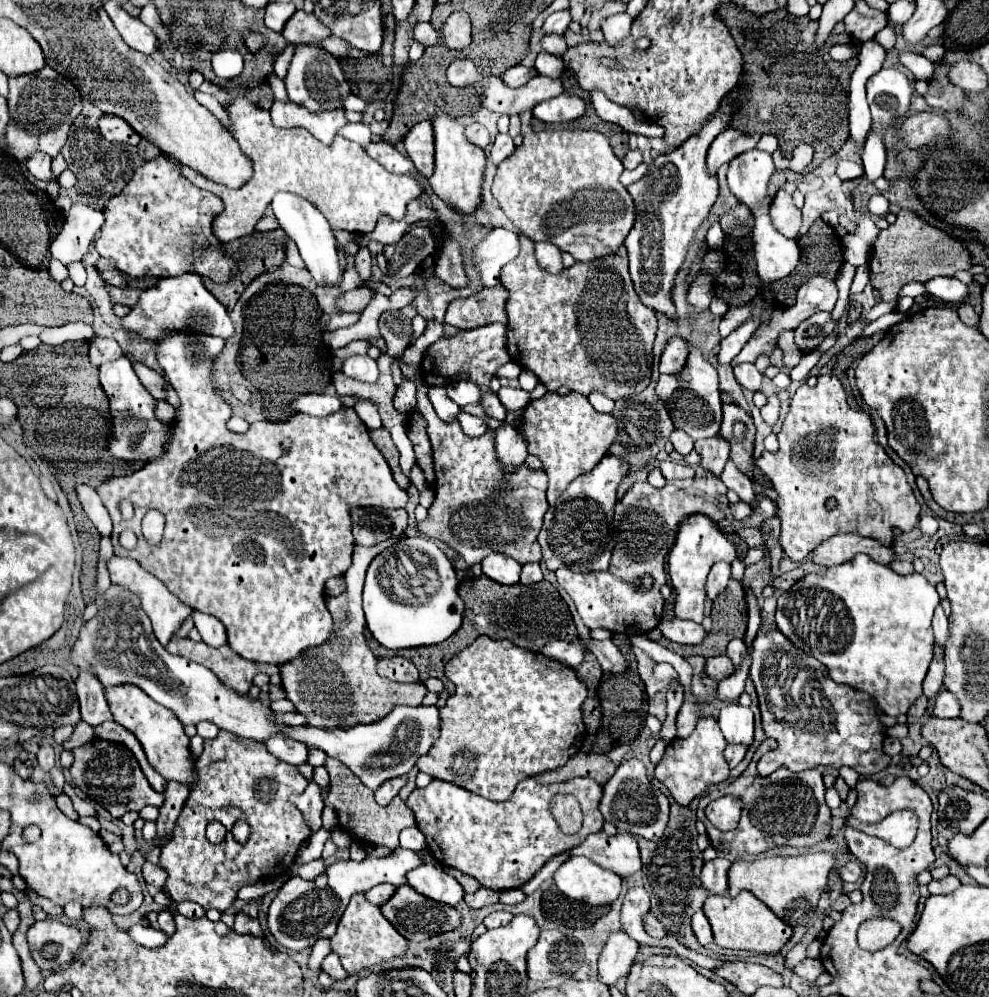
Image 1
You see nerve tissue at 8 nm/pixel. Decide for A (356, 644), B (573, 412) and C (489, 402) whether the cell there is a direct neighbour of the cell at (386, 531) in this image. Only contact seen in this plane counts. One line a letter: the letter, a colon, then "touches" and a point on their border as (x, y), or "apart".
A: touches (378, 542)
B: apart
C: apart

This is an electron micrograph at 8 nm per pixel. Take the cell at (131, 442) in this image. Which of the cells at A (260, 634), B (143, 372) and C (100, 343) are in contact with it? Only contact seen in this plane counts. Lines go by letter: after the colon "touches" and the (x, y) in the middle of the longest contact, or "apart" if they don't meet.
A: touches (163, 446)
B: touches (141, 382)
C: touches (111, 359)

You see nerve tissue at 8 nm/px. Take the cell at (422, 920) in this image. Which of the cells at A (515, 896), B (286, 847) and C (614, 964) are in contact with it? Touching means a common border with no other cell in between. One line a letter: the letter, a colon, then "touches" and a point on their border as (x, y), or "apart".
A: apart
B: apart
C: apart

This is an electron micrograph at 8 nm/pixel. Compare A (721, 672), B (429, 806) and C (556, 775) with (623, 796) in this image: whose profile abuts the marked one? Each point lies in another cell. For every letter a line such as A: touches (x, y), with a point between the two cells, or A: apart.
A: apart
B: touches (599, 804)
C: touches (611, 776)

